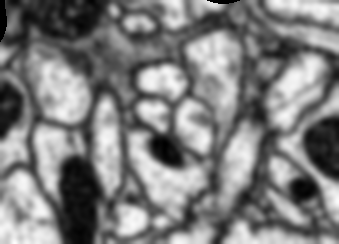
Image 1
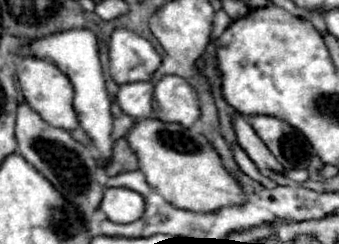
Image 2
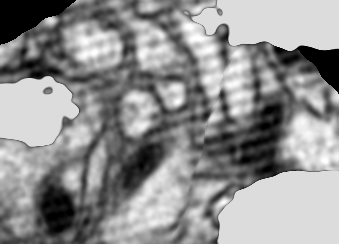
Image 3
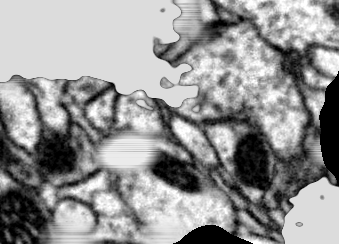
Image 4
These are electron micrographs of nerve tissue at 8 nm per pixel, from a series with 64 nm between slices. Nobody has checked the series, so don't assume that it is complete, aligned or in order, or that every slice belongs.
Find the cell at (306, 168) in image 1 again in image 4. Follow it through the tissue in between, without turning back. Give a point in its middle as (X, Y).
(231, 74)

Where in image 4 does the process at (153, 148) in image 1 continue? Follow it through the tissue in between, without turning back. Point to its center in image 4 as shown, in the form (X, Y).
(174, 200)

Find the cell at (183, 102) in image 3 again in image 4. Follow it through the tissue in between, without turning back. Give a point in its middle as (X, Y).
(100, 112)

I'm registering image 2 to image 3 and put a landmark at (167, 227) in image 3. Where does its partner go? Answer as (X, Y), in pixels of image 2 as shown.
(205, 213)

